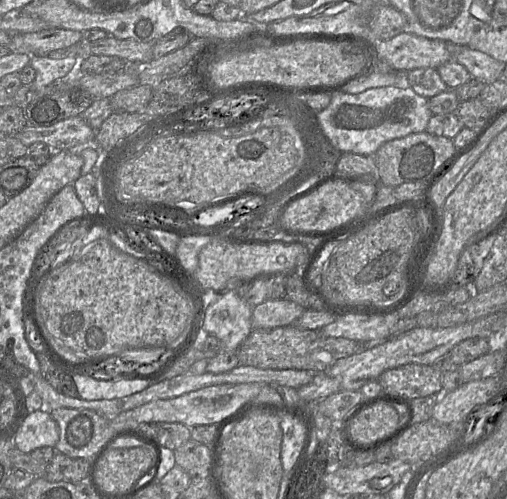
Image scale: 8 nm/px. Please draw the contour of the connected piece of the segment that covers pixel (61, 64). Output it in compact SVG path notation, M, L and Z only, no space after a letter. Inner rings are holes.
M32 56L29 66L35 70L35 79L30 84L30 90L35 91L51 84L68 73L75 70L79 58L68 56L65 58L52 58L49 56Z

